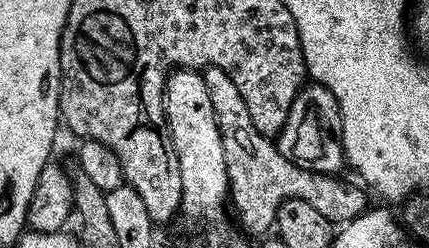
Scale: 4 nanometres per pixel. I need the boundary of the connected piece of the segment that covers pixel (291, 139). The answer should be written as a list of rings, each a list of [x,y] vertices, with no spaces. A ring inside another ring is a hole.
[[[321,83],[303,86],[297,101],[288,113],[288,121],[276,136],[278,152],[298,167],[316,173],[338,175],[344,167],[342,153],[342,118],[336,97]]]

